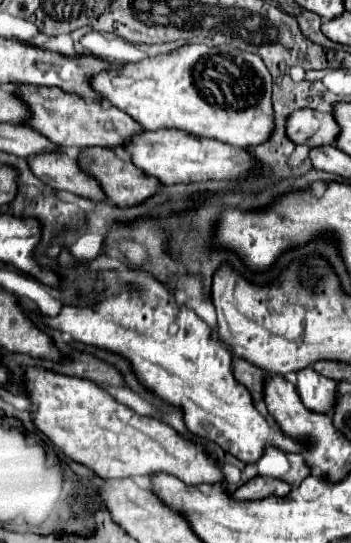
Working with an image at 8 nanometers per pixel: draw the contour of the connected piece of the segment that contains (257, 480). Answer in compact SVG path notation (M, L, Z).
M254 477L250 479L246 485L242 485L240 489L234 491L232 499L236 501L256 501L256 499L264 499L268 495L276 495L282 497L290 491L292 487L280 479L268 479L268 477Z

